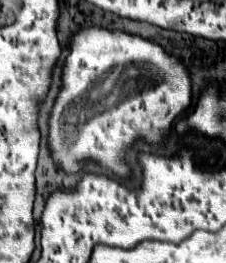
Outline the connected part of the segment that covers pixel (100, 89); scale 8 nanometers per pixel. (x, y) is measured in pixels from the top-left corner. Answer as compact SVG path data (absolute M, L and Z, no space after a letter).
M103 27L79 31L71 41L61 79L63 87L49 119L49 148L67 173L79 173L87 159L95 159L121 177L129 175L125 151L131 143L137 137L143 137L153 145L161 145L171 123L191 105L191 81L187 69L159 45L123 31L109 31Z

